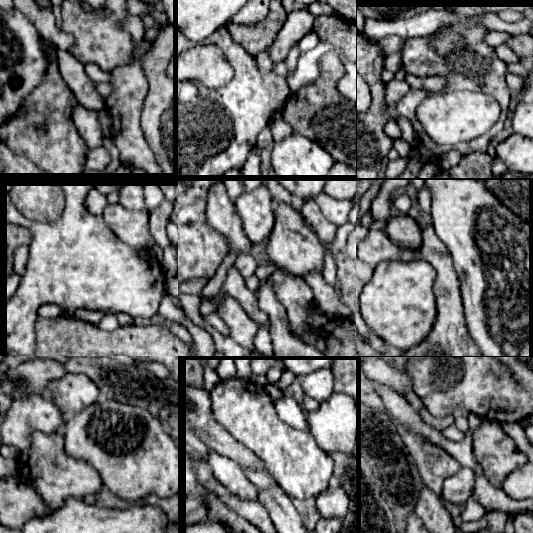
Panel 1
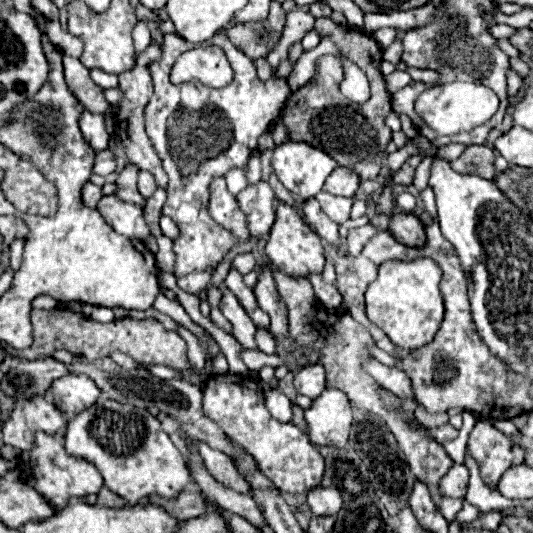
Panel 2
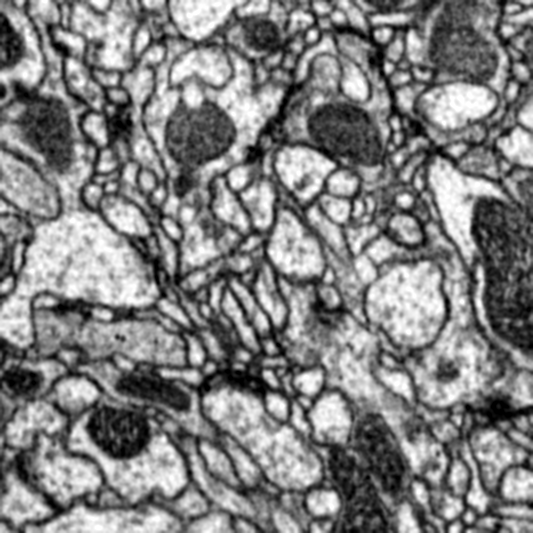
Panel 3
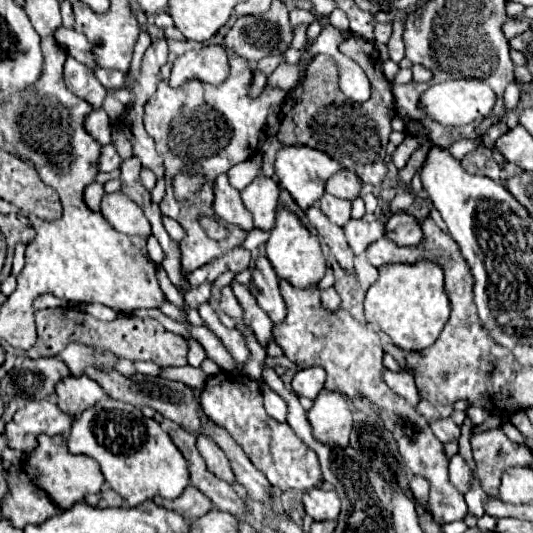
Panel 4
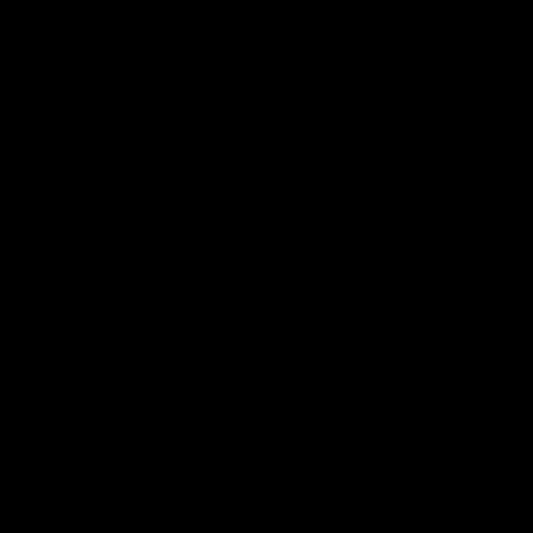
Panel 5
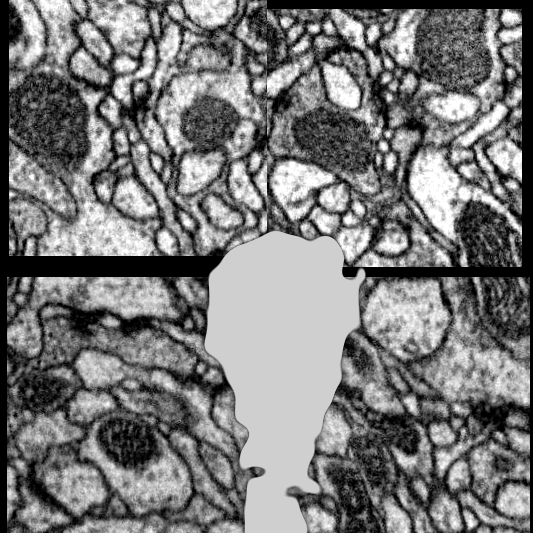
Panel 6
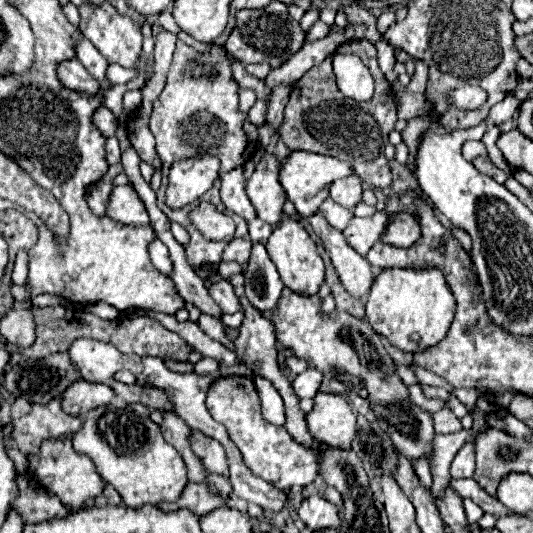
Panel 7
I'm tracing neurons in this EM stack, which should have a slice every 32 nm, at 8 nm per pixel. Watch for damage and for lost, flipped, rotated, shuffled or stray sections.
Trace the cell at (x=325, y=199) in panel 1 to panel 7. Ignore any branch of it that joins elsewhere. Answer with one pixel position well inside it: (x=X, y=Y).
(x=337, y=216)

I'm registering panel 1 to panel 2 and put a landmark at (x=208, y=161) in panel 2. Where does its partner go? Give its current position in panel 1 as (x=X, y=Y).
(x=208, y=158)

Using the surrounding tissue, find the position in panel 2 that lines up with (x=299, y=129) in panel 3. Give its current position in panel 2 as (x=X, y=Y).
(x=299, y=129)

